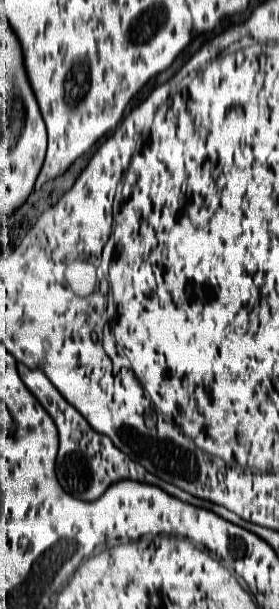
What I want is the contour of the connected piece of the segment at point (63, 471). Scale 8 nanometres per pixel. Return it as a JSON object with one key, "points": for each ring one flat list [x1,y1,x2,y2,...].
{"points":[[17,363,17,369,19,369,19,377,23,379,23,383,29,387,29,391,41,401,41,405,47,409,47,413,53,417,57,429,59,429,59,455,57,455,57,479,61,483,61,487,77,497,77,499,83,499,83,501,95,501,99,499,105,489,121,479,133,479,133,481,141,481,141,483,151,483,151,485,157,485,161,487,163,491,167,491,169,495,181,499,181,501,187,501,191,505,197,505,197,507,215,507,213,503,209,501,201,501,185,491,181,491,179,487,151,475,145,467,141,467,139,463,135,463,133,459,129,459,123,451,119,451,109,437,97,433,95,429,91,429,91,425,87,423,85,417,81,417,79,411,75,411,73,405,69,405,63,395,53,387,53,383,45,377,45,373,37,367,37,369,29,369,25,367,23,363]]}

